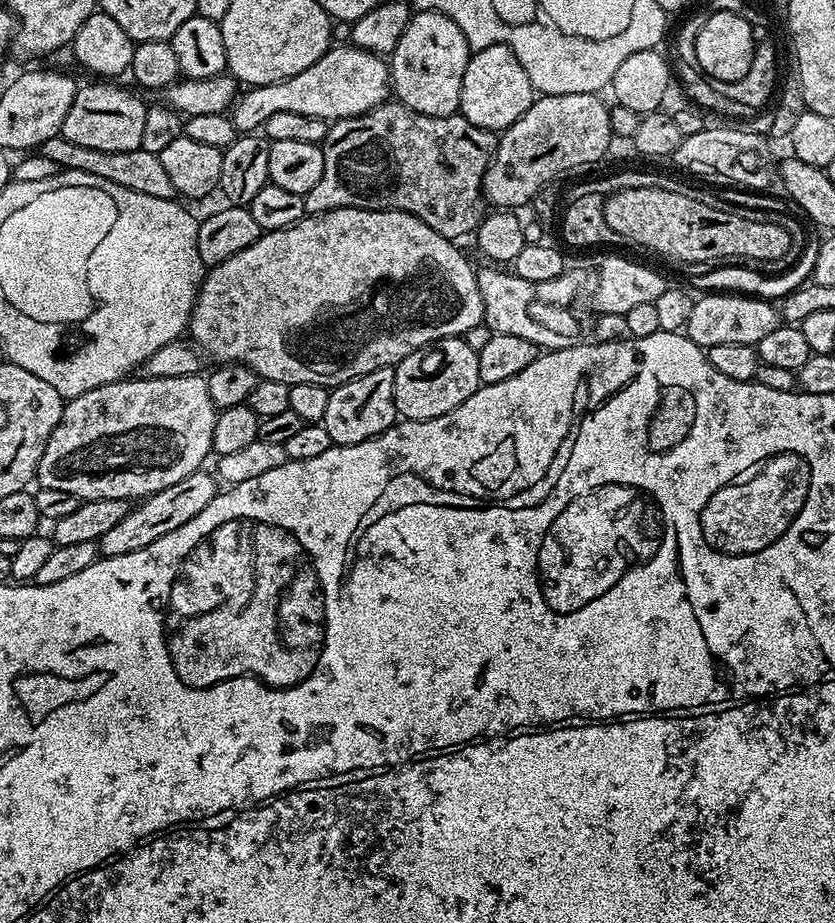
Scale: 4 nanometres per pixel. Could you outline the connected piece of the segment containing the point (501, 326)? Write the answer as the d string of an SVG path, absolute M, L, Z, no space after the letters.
M500 266L480 268L476 273L478 290L482 294L484 307L484 323L496 334L514 334L514 338L526 338L526 342L534 342L537 349L551 350L554 348L569 348L585 339L584 331L589 331L590 318L584 309L584 280L576 272L565 270L560 276L549 281L527 281L517 276L512 270Z

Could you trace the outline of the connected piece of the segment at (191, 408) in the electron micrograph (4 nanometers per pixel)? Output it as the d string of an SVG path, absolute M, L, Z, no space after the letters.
M203 375L132 379L98 386L65 403L62 418L58 426L54 426L46 442L46 450L42 450L42 458L38 462L35 483L39 487L67 490L70 494L78 494L82 502L102 498L136 502L174 486L174 482L182 482L182 478L192 472L201 471L203 464L200 463L213 451L218 415L218 409L210 398L207 379Z

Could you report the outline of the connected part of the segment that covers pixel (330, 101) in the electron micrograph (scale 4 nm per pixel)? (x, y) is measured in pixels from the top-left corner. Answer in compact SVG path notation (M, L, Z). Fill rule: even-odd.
M345 42L341 48L329 47L327 52L314 62L314 66L306 66L302 74L294 74L282 82L273 84L257 84L241 91L237 101L230 109L230 115L237 133L252 134L263 126L272 114L289 111L293 114L310 115L327 122L345 120L351 116L361 116L364 112L374 110L379 104L385 103L390 96L390 68L385 57L375 56L361 48Z

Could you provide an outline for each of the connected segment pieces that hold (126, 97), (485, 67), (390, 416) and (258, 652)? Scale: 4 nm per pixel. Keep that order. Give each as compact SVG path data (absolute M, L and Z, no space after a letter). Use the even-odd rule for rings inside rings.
M94 82L77 87L74 102L66 110L66 122L62 122L61 136L78 146L90 146L90 150L134 150L142 142L142 130L146 127L149 105L143 104L128 88L119 88L116 82Z
M491 44L469 55L466 74L462 78L459 115L474 122L474 126L499 134L514 122L518 122L518 118L522 118L522 114L526 114L526 110L530 110L533 99L534 89L530 78L526 78L526 70L522 70L522 62L518 62L518 58L514 58L514 54L505 44Z
M395 367L370 370L370 374L362 374L344 384L337 384L329 391L322 423L324 429L330 433L333 445L366 442L397 423L398 413L394 402L395 373Z
M231 520L222 522L218 530L214 530L180 564L176 581L172 584L168 607L166 609L166 639L168 653L172 659L174 670L183 684L192 688L209 688L211 684L221 684L224 680L233 680L235 676L255 676L269 688L283 690L308 684L316 672L320 672L320 664L324 664L324 655L328 652L328 636L330 635L330 609L328 608L328 588L324 584L324 576L320 576L320 564L316 564L316 555L298 542L294 534L285 532L283 528L258 522L257 520Z

